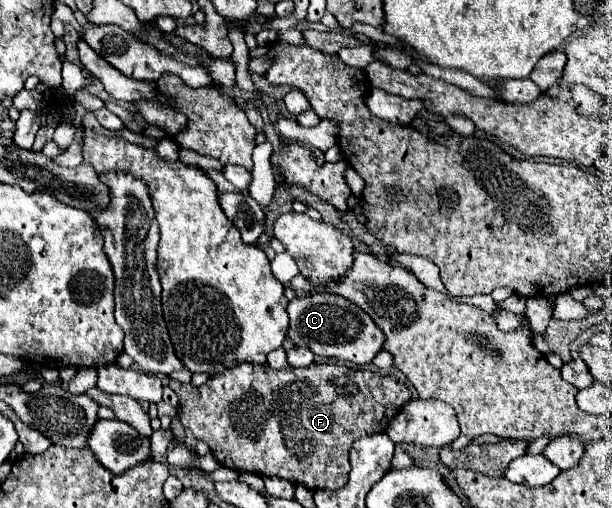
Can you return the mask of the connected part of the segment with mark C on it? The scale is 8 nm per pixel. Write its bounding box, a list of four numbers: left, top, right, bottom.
[288,294,384,364]

